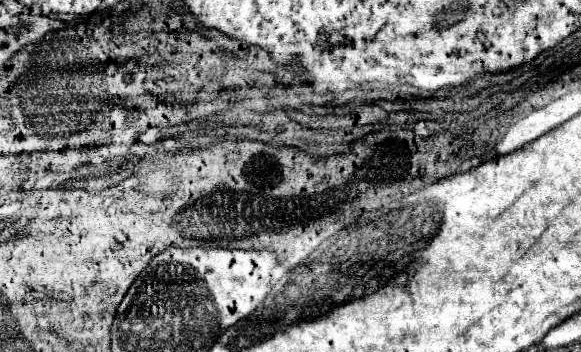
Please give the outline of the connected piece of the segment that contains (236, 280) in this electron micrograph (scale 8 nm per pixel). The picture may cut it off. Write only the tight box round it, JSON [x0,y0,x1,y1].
[196,247,278,323]

